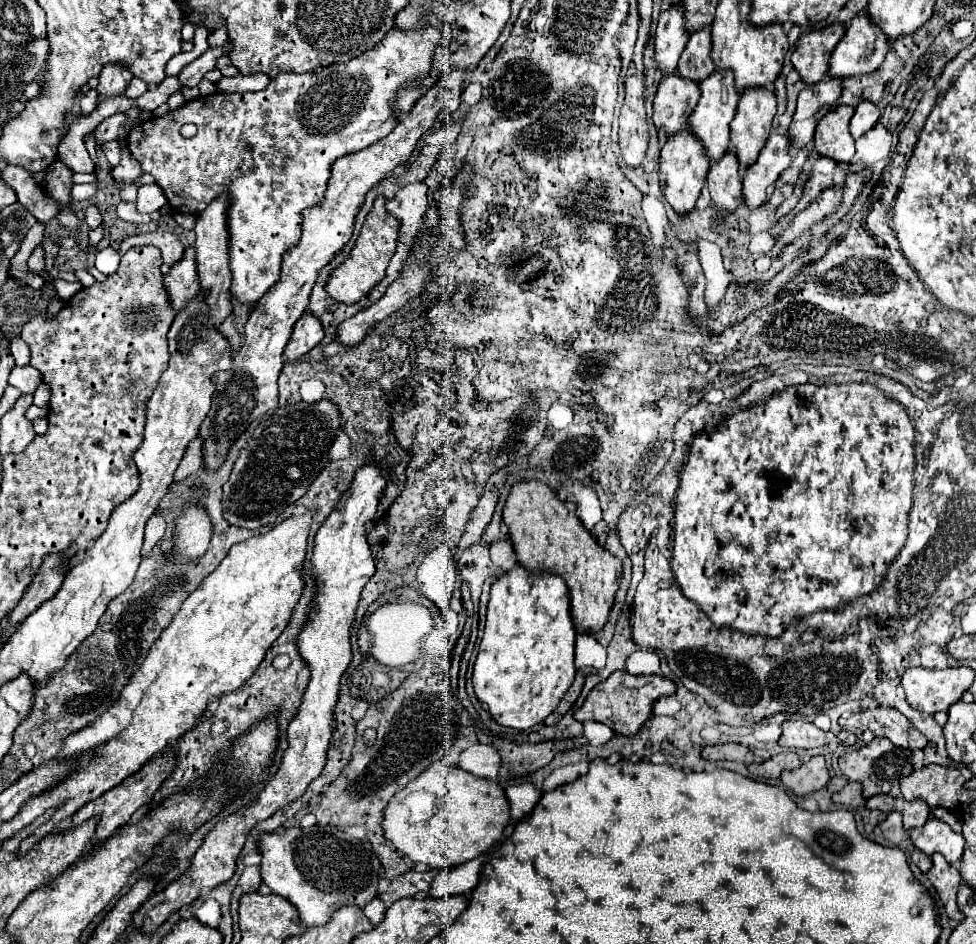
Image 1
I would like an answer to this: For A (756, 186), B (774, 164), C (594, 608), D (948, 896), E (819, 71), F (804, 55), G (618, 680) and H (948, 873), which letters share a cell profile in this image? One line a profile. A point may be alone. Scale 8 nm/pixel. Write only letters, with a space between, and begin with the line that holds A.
A B
C
D H
E F
G

